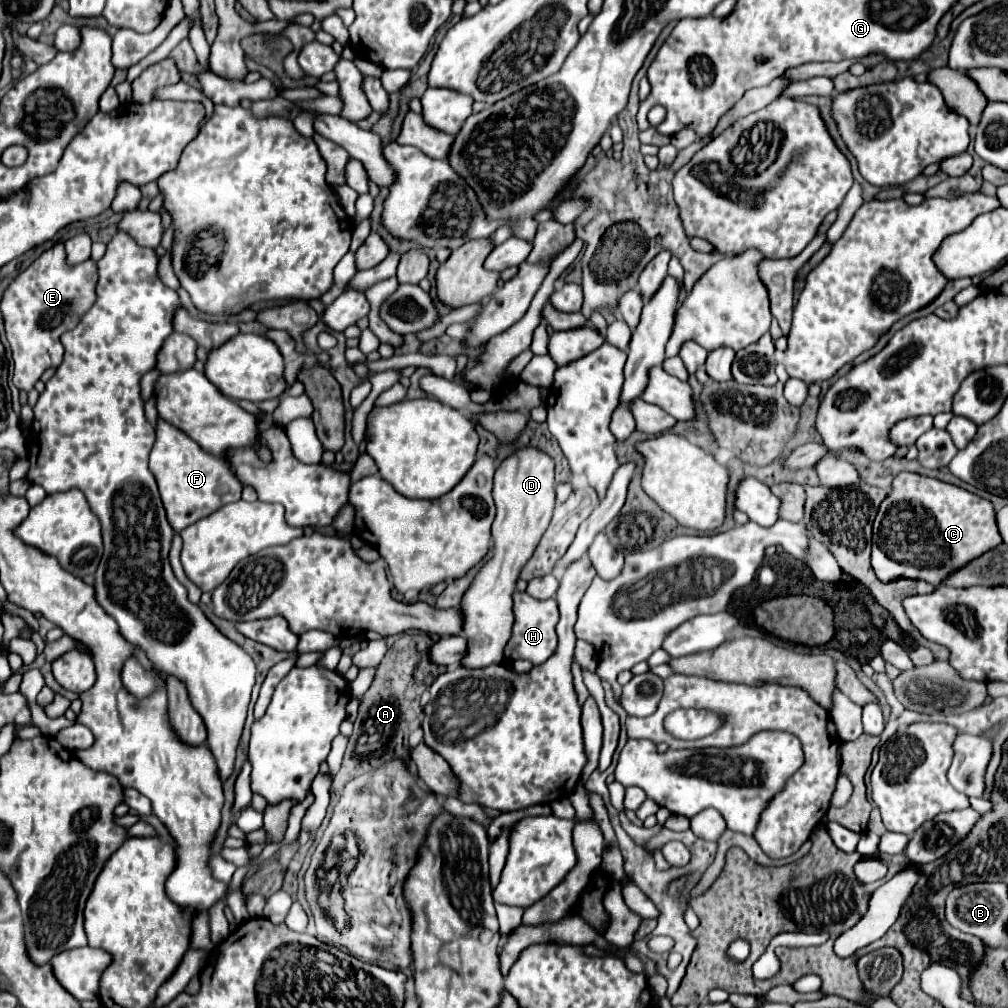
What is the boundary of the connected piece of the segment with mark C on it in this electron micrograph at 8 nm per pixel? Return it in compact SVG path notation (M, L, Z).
M900 472L892 480L892 492L882 500L872 524L872 568L882 582L892 582L896 578L922 578L932 586L938 586L950 570L958 570L958 566L978 558L978 554L998 546L998 542L1002 542L1002 538L996 528L996 514L990 500L936 478Z

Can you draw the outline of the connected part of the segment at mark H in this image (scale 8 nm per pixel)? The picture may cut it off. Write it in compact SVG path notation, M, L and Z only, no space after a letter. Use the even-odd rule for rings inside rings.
M516 592L514 594L514 626L512 626L512 636L510 642L506 644L506 658L518 660L530 660L532 664L542 664L550 654L556 650L556 632L554 626L558 624L558 602L552 600L536 600L528 596L526 592Z

